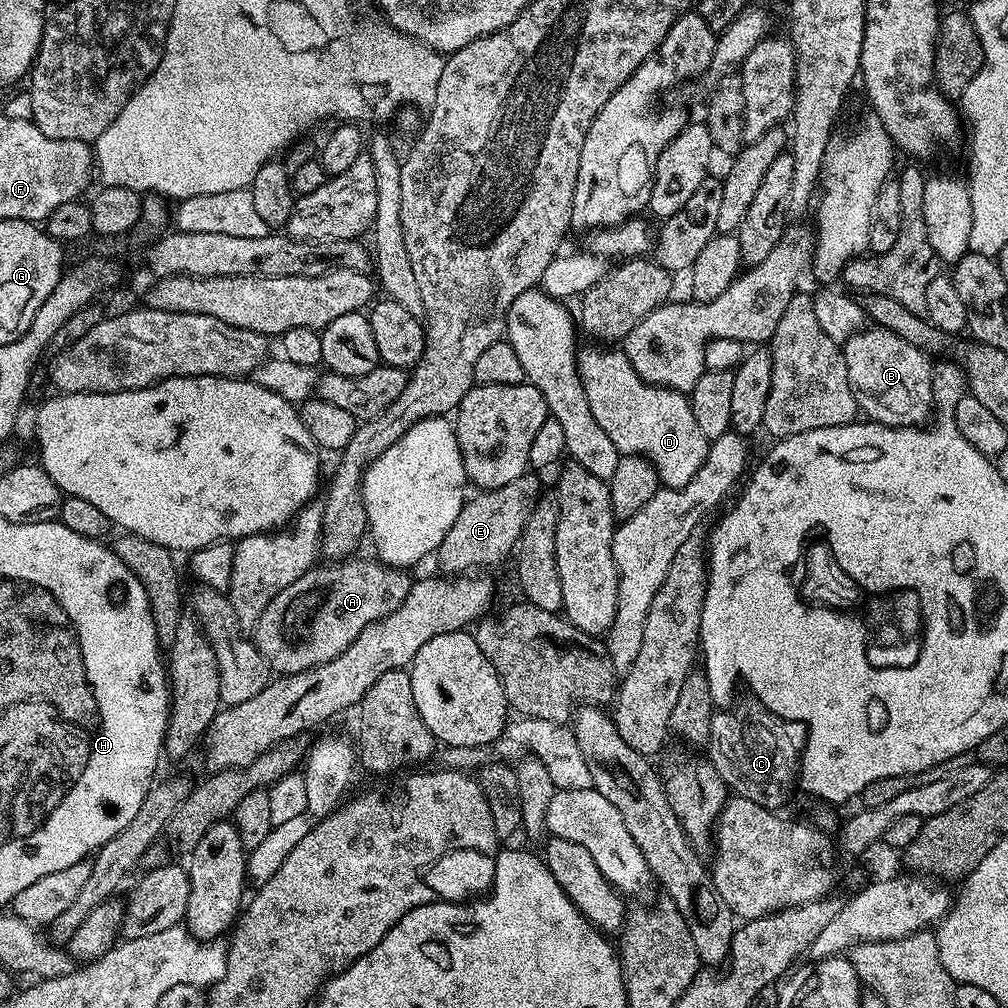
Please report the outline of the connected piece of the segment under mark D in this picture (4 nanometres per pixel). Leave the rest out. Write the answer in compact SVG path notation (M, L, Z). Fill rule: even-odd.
M616 346L581 347L576 353L580 389L586 394L594 422L606 430L617 452L626 456L645 456L654 466L661 485L681 488L698 474L710 441L694 418L691 399L678 390L646 382L630 366L628 356Z

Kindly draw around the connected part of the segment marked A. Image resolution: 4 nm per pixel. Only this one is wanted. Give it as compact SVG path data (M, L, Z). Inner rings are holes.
M376 558L358 559L321 563L306 574L302 574L298 582L290 582L290 586L286 586L286 590L282 590L282 594L278 594L278 598L274 598L270 606L266 606L262 618L258 618L254 629L254 643L256 649L268 659L269 669L283 674L310 670L311 667L330 662L342 654L364 628L386 618L402 605L403 599L414 583L413 577L408 577L407 571L380 563Z

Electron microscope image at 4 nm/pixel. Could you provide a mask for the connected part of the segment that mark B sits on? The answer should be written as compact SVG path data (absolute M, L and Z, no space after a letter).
M868 326L863 332L855 332L843 344L842 351L846 362L846 374L855 389L857 409L863 415L865 412L868 415L865 417L869 421L885 424L891 428L915 428L923 425L933 415L934 397L931 394L931 376L934 364L931 359L927 360L929 357L923 349L916 348L910 342L906 342L905 338L900 338L898 334L886 328Z

